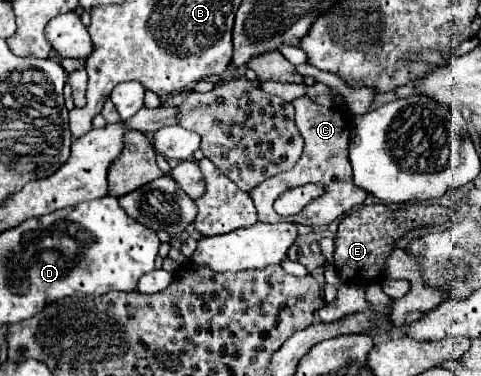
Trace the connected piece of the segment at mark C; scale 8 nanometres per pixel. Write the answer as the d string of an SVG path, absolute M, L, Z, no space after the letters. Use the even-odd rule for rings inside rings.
M305 96L295 98L291 104L295 108L295 124L297 124L297 128L305 140L303 154L291 170L281 172L273 178L267 178L259 186L255 186L249 194L255 202L259 222L293 222L293 224L307 224L307 226L331 224L333 220L341 218L343 214L349 214L353 208L363 206L363 202L367 198L367 192L353 184L353 172L351 172L351 164L349 164L349 154L347 154L349 134L351 134L349 122L335 108L317 106L315 102L309 102L309 98L305 98ZM309 182L325 184L325 194L321 198L315 198L313 202L309 202L295 216L285 218L273 210L273 202L277 200L279 194L283 194L285 190L309 184Z

